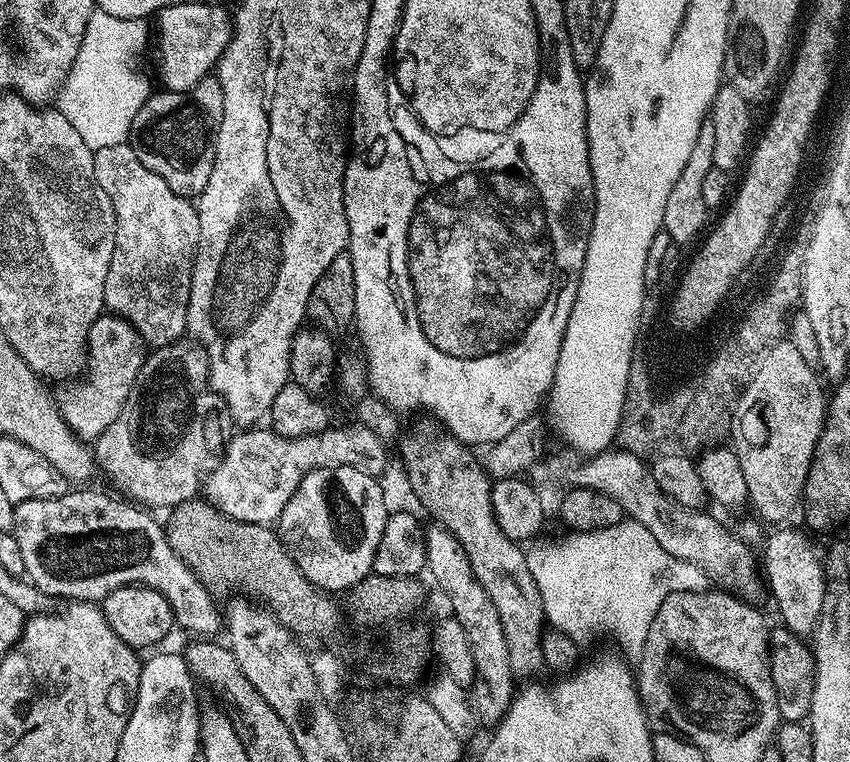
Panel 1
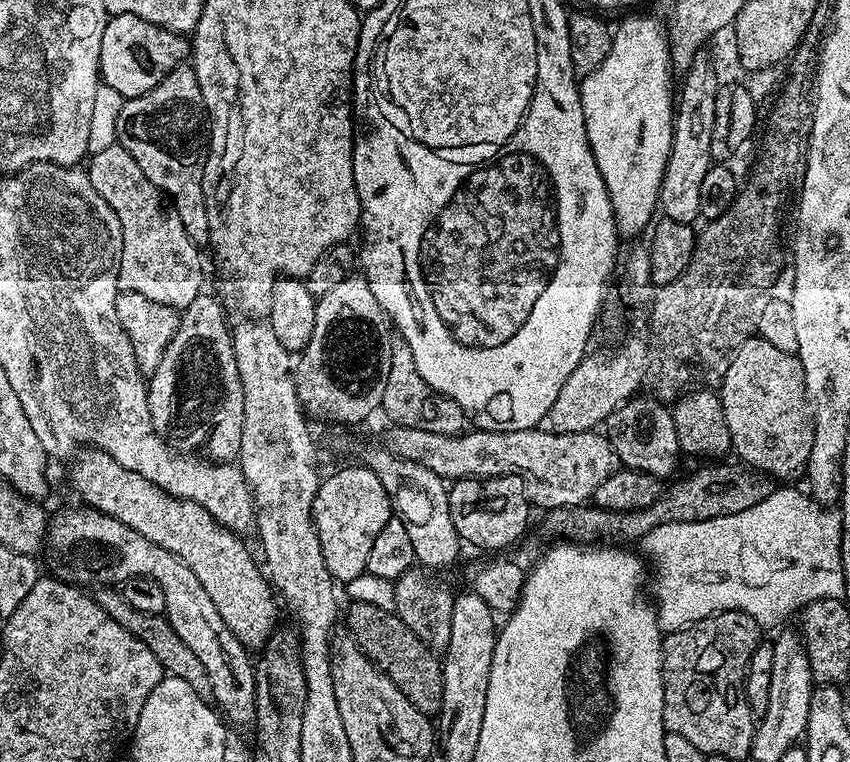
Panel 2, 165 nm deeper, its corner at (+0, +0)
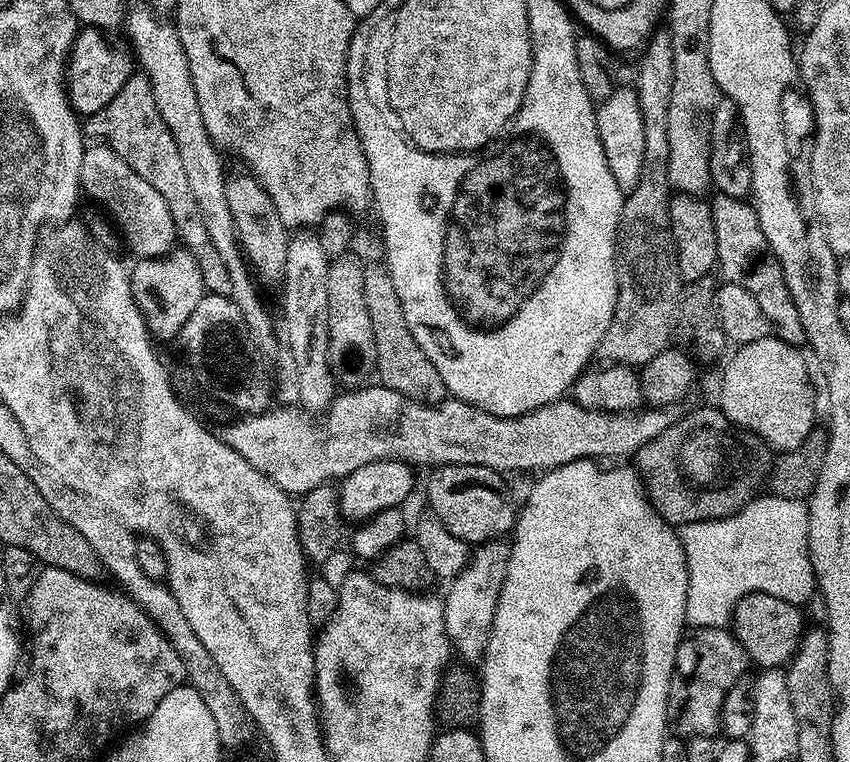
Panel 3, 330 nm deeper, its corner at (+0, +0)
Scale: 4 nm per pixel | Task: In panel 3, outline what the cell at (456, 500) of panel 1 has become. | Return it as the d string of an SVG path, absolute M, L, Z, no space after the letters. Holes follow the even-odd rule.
M372 248L366 252L366 256L364 262L366 310L370 310L370 322L374 326L375 375L379 383L406 398L416 400L419 404L441 404L449 395L448 387L446 382L442 382L442 374L438 374L438 366L434 366L434 362L426 358L422 346L414 342L410 326L406 326L406 314L402 310L398 290L394 290L394 278L390 278L388 265L381 259L381 249Z

